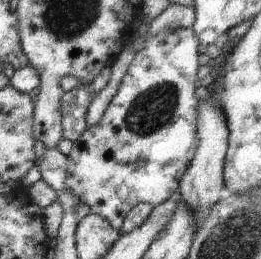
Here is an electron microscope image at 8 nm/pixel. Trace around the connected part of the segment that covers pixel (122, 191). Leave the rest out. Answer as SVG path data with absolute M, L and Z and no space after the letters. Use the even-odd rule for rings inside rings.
M191 27L188 29L172 29L172 31L164 29L162 33L150 37L146 41L144 49L135 54L122 78L116 95L109 103L100 123L96 123L96 125L90 126L90 129L86 129L84 135L78 141L73 142L72 149L67 155L69 159L69 176L66 181L66 190L74 193L82 203L86 203L90 207L90 213L105 217L118 232L121 232L126 217L129 216L129 213L133 211L136 205L147 203L154 206L168 200L180 187L181 177L185 175L186 169L189 168L190 160L194 157L194 152L196 151L197 111L198 104L201 102L201 99L194 97L194 83L192 83L192 81L196 81L196 67L198 67L198 63L196 63L198 51L196 49L198 49L198 40Z

